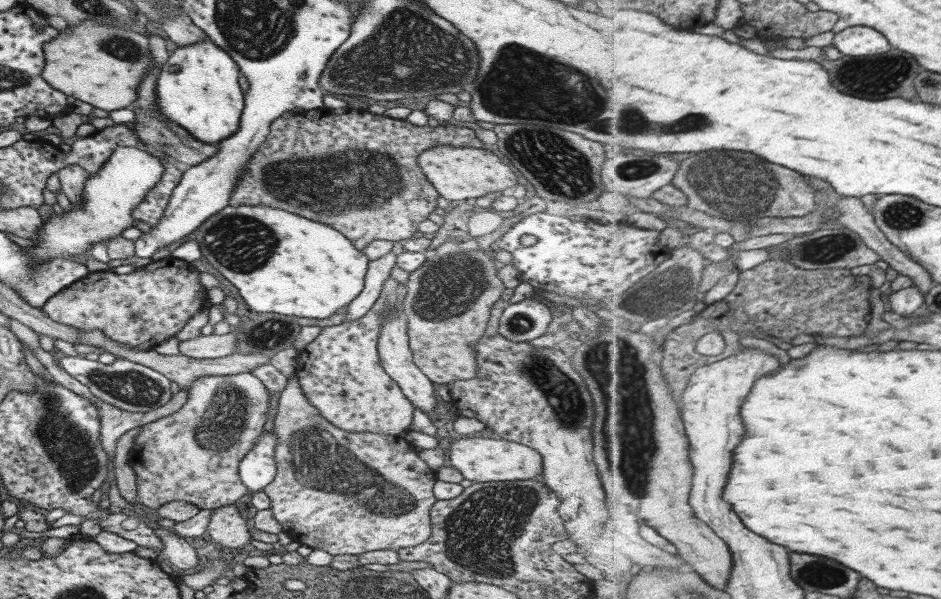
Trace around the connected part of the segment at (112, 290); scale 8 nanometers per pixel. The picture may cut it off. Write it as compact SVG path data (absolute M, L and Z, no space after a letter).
M164 257L123 275L109 270L90 271L83 278L50 296L40 309L47 318L57 324L76 330L100 330L103 336L113 342L126 344L137 350L149 350L181 330L198 310L204 308L206 298L207 293L199 283L199 273L191 263L178 258Z

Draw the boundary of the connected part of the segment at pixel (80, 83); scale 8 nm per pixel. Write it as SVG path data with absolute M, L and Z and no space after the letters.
M93 21L58 30L57 36L41 45L41 50L44 65L40 75L51 88L107 113L132 107L138 99L137 85L152 65L148 40L142 31L136 33Z

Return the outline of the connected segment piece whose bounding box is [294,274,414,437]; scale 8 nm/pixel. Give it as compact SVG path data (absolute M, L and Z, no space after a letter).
M388 277L375 304L361 317L326 326L298 351L294 374L305 398L318 413L337 428L399 436L407 431L414 406L385 375L376 349L380 324L401 307L403 285Z

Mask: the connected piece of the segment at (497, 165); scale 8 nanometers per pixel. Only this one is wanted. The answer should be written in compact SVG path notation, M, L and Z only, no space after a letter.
M433 146L417 156L417 165L438 196L445 200L464 203L467 198L479 198L489 192L510 193L517 179L508 166L489 150L455 148L455 146Z

